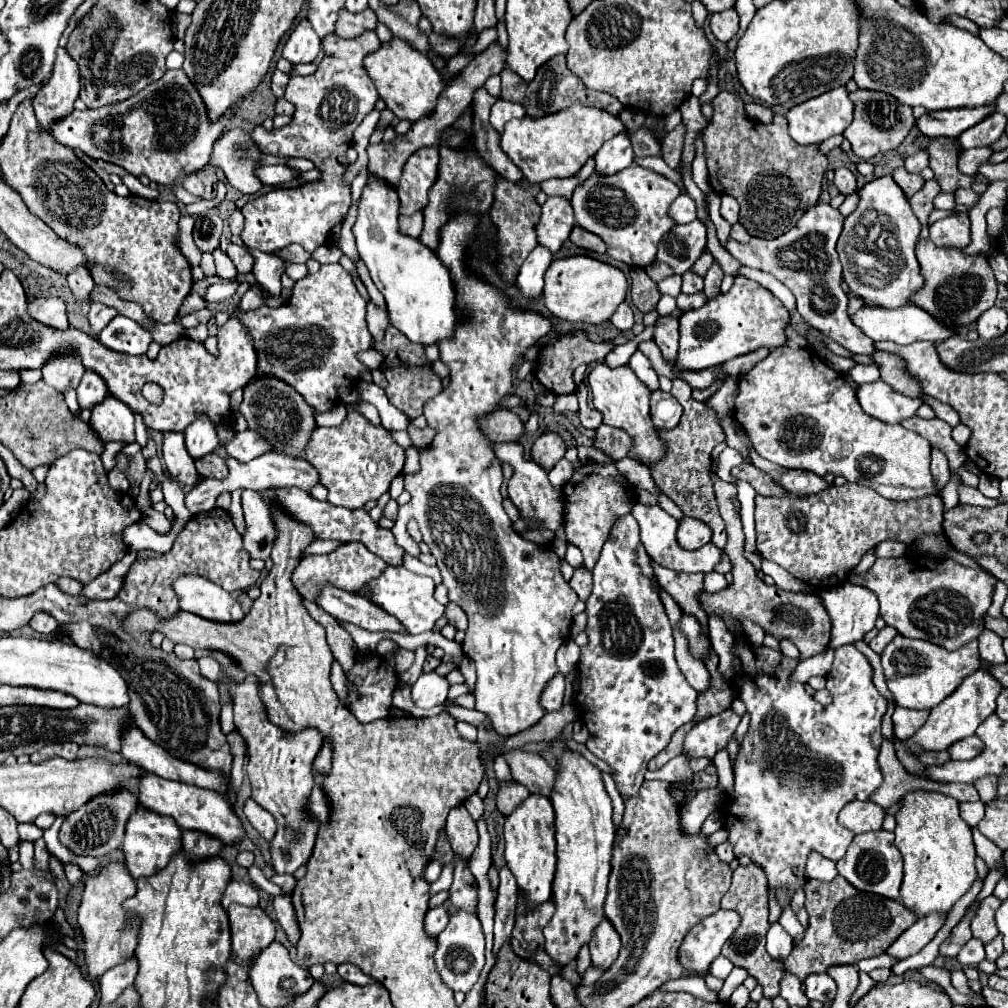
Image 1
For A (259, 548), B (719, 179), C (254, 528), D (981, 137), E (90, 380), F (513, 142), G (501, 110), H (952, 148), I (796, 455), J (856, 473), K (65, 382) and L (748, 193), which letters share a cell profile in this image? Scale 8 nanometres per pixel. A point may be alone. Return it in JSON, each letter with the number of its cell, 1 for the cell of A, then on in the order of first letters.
{"A":1,"B":2,"C":1,"D":3,"E":4,"F":5,"G":6,"H":7,"I":8,"J":8,"K":9,"L":2}

